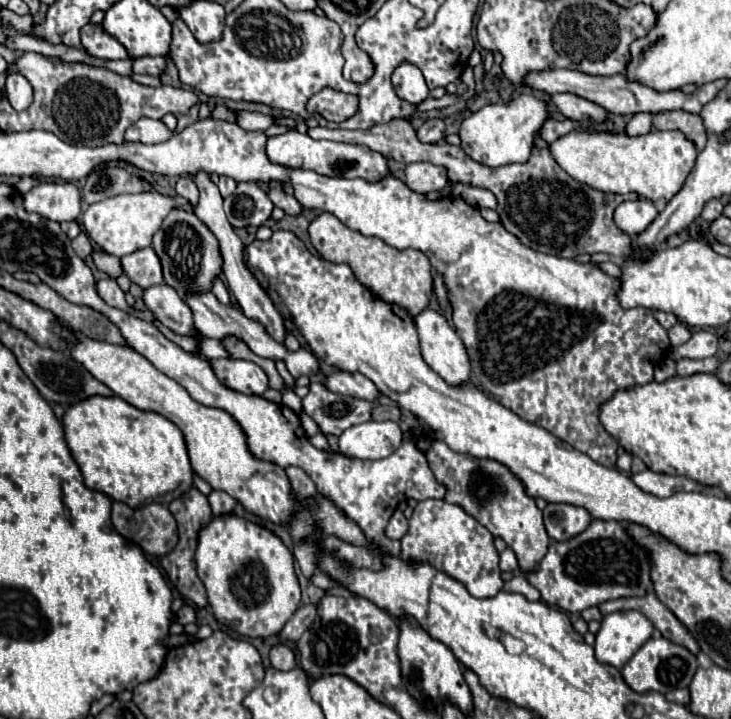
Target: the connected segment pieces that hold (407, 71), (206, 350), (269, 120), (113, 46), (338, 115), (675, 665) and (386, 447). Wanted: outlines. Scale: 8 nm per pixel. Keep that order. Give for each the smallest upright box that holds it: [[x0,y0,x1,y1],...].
[[393,62,429,104],[201,338,229,358],[237,110,277,130],[81,24,129,60],[307,88,359,122],[621,636,697,694],[339,422,403,460]]

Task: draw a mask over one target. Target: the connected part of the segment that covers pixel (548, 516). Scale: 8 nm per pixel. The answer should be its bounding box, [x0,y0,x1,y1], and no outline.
[543,504,591,540]

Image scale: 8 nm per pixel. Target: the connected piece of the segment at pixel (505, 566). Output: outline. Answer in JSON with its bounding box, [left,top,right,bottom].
[501,548,519,574]

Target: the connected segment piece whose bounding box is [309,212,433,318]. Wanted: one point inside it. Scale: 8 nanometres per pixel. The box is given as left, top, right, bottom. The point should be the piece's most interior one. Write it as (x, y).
(403, 277)

